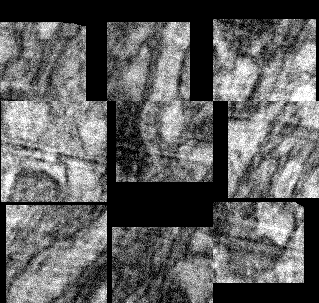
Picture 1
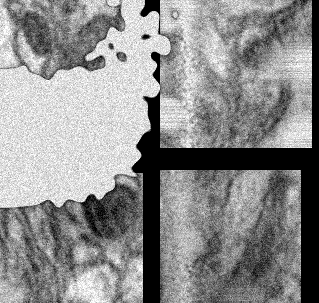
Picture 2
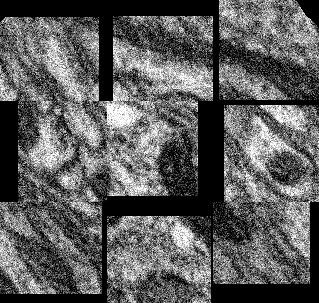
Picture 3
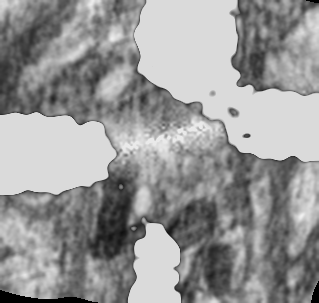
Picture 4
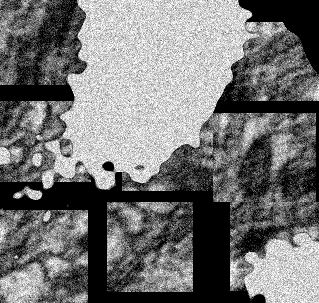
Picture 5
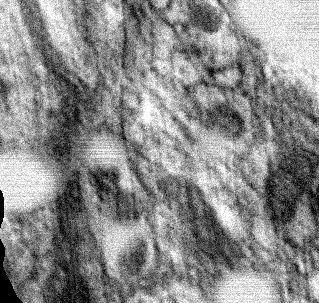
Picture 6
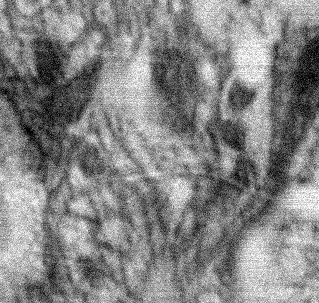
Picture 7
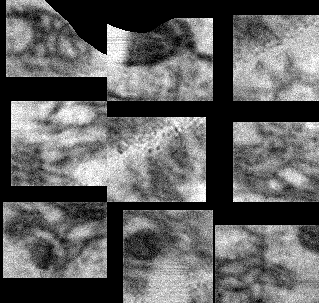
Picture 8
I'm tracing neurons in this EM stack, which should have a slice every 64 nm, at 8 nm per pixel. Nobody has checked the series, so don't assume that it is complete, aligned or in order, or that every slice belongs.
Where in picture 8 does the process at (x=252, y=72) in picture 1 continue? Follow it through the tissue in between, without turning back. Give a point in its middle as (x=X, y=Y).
(x=72, y=111)

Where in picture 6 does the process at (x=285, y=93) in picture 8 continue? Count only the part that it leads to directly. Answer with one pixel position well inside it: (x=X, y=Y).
(x=305, y=267)

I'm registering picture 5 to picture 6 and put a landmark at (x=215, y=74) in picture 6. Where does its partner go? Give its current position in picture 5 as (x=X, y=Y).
(x=121, y=211)

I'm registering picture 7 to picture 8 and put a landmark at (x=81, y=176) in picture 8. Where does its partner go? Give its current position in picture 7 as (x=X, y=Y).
(x=184, y=195)

